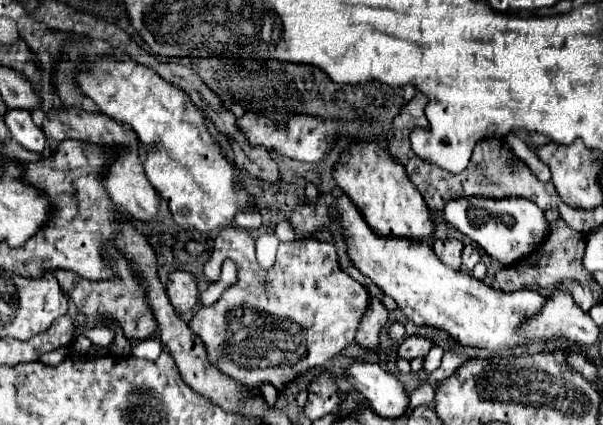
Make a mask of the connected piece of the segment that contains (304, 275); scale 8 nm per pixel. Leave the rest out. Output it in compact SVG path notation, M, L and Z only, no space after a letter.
M227 227L217 233L211 259L204 266L204 274L209 280L218 280L225 259L235 261L237 281L225 289L221 299L211 307L199 307L189 321L191 331L203 339L211 363L231 379L243 383L249 389L261 387L263 383L275 385L281 393L287 389L289 381L305 373L311 367L323 365L327 359L345 349L355 333L363 313L369 307L369 293L357 281L353 281L337 261L337 251L331 243L321 243L317 239L297 239L279 243L277 261L271 269L259 267L253 249L253 235L239 227Z

